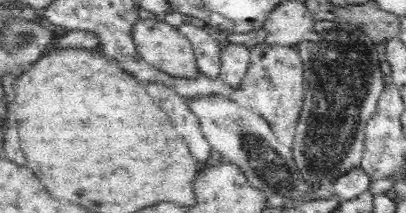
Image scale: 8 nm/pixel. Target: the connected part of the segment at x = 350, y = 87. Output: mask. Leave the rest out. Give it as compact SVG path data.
M346 22L338 23L336 29L320 29L318 31L318 41L309 42L303 44L298 42L294 47L298 50L300 57L302 58L302 63L306 65L306 70L304 74L304 87L305 87L305 105L302 107L301 114L297 121L296 132L292 141L292 157L294 158L294 163L296 164L296 169L302 175L302 179L311 187L322 187L322 181L328 180L328 183L334 183L338 177L360 167L362 161L362 155L364 153L364 143L366 141L366 124L368 120L377 112L377 105L381 94L384 92L386 84L384 83L384 74L380 70L380 62L378 60L378 54L375 50L375 43L358 28L352 26L352 24L346 24Z

